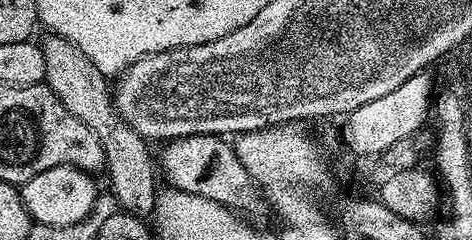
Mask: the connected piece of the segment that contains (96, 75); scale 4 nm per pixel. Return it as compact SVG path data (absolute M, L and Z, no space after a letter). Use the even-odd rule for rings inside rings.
M52 34L46 35L46 37L46 40L40 41L43 50L43 62L45 63L44 83L48 84L49 89L59 98L59 102L63 102L63 106L67 106L67 110L71 110L71 114L75 114L75 118L79 118L79 122L83 122L83 126L91 126L91 130L95 130L95 138L99 138L99 142L103 146L104 171L109 172L109 184L113 187L110 188L111 195L116 198L118 205L124 211L132 212L135 216L148 217L152 213L159 195L159 187L157 188L159 176L155 171L154 157L153 160L149 157L150 145L145 137L133 128L129 128L125 119L117 113L117 107L113 105L110 81L95 67L91 58L87 58L87 54L83 54L83 50L79 50L79 46L67 42L67 38Z

